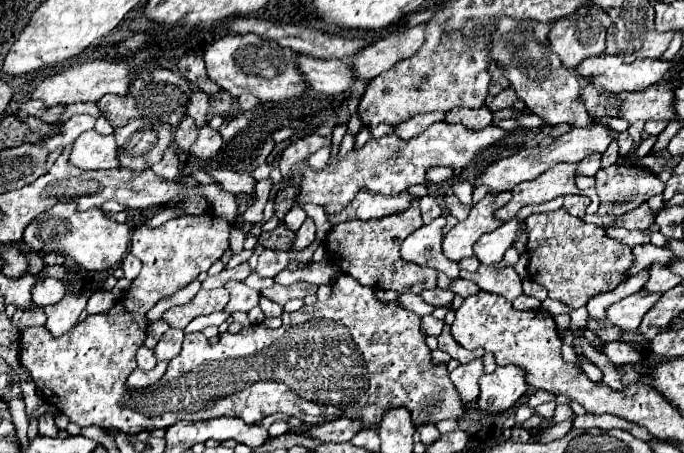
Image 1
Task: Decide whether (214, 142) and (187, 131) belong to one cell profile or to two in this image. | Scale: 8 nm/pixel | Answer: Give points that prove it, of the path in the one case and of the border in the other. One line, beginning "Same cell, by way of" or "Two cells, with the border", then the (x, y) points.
Two cells, with the border (189, 155), (192, 145), (194, 145), (195, 140), (198, 138), (199, 128)

